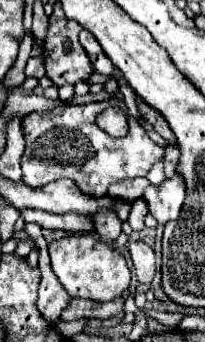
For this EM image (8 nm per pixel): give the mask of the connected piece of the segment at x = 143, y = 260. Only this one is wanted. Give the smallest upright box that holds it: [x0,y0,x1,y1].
[129,240,155,284]

